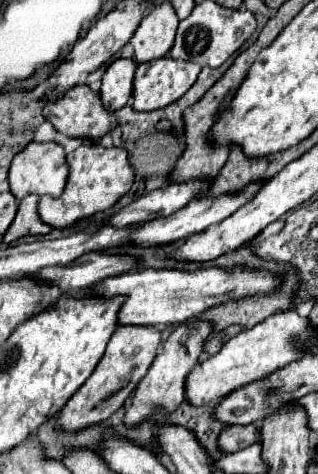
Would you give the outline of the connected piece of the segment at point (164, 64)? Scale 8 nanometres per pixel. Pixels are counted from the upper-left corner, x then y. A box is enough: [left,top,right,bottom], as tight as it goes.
[133,57,201,111]

